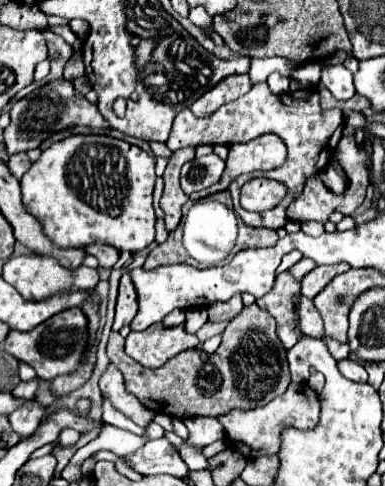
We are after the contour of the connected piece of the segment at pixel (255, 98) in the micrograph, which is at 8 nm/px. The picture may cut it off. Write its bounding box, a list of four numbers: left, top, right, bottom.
[166,84,344,228]

